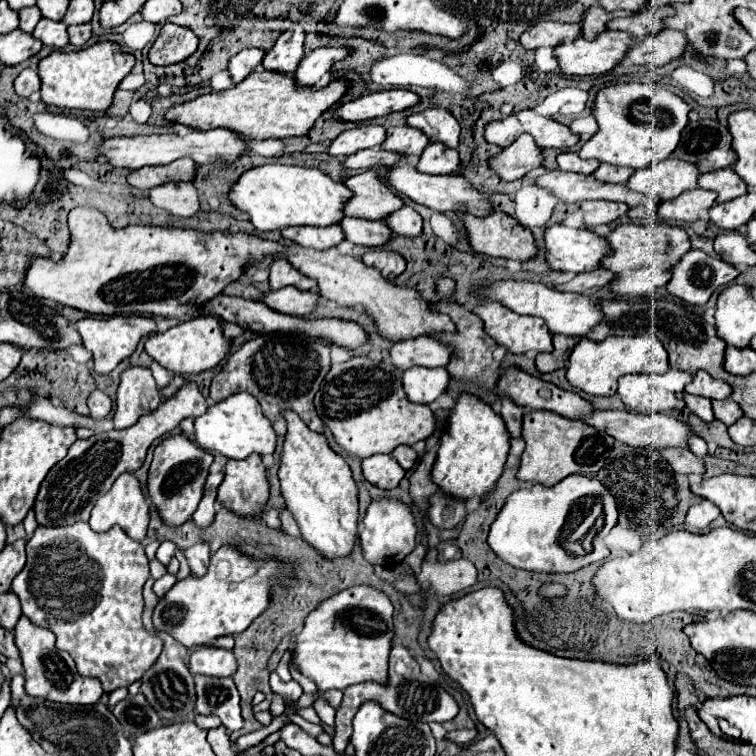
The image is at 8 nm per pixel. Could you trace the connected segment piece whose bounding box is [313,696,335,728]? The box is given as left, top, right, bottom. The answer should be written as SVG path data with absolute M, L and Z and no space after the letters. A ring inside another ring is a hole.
M321 696L315 700L313 708L315 708L317 716L321 718L321 722L325 722L329 728L335 726L335 708L331 708L331 706L321 698Z

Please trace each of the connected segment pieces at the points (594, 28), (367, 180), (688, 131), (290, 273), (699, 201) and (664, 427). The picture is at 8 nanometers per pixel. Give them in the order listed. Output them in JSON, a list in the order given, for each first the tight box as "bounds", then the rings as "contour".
[{"bounds":[583,6,631,40],"contour":[[[601,6],[589,8],[587,16],[583,18],[583,38],[595,40],[601,32],[605,32],[607,22],[613,20],[613,18],[617,18],[617,16],[631,16],[631,14],[627,14],[627,12],[607,12]]]},{"bounds":[345,170,403,220],"contour":[[[375,170],[353,176],[345,184],[355,192],[355,196],[347,202],[347,216],[385,220],[389,214],[403,208],[401,196]]]},{"bounds":[673,120,737,172],"contour":[[[717,120],[689,122],[673,156],[697,164],[699,172],[729,168],[737,160],[731,148],[729,128]]]},{"bounds":[269,258,315,290],"contour":[[[277,258],[271,264],[271,274],[269,274],[269,284],[271,290],[279,290],[283,286],[295,286],[299,290],[311,290],[315,288],[315,280],[303,276],[299,270],[295,270],[285,258]]]},{"bounds":[659,188,715,222],"contour":[[[697,188],[695,192],[685,192],[673,200],[661,202],[659,216],[665,222],[695,222],[699,220],[701,212],[715,206],[715,192]]]},{"bounds":[577,410,691,448],"contour":[[[595,410],[591,416],[577,418],[577,420],[583,420],[583,424],[593,426],[601,432],[607,432],[617,442],[623,442],[629,446],[643,446],[643,448],[667,448],[667,446],[685,448],[685,442],[691,436],[691,428],[685,422],[667,414],[637,414],[629,410]]]}]

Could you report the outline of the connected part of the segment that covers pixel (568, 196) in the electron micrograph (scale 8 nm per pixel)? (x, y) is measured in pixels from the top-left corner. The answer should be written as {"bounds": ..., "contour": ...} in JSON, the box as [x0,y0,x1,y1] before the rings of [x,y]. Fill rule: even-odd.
{"bounds":[535,170,647,206],"contour":[[[551,170],[543,176],[537,176],[535,182],[555,194],[561,202],[585,202],[585,200],[623,200],[627,206],[641,206],[647,202],[647,196],[629,190],[625,184],[605,184],[593,176],[579,176],[573,172]]]}

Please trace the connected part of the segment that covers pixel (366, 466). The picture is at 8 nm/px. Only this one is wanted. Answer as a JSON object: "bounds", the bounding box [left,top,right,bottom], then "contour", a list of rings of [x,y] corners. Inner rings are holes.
{"bounds":[361,454,405,490],"contour":[[[391,454],[369,456],[363,460],[361,468],[363,468],[363,476],[369,484],[373,484],[377,488],[385,488],[385,490],[397,488],[401,478],[405,476],[403,468],[399,468],[399,464],[395,464]]]}

